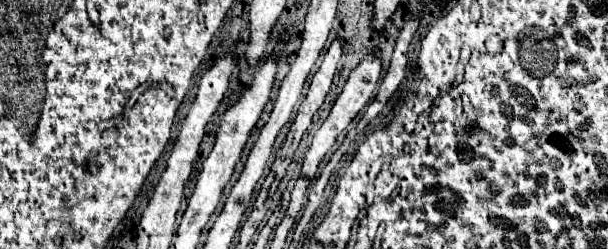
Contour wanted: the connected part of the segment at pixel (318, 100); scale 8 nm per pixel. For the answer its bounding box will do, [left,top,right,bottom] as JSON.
[291,40,343,146]

